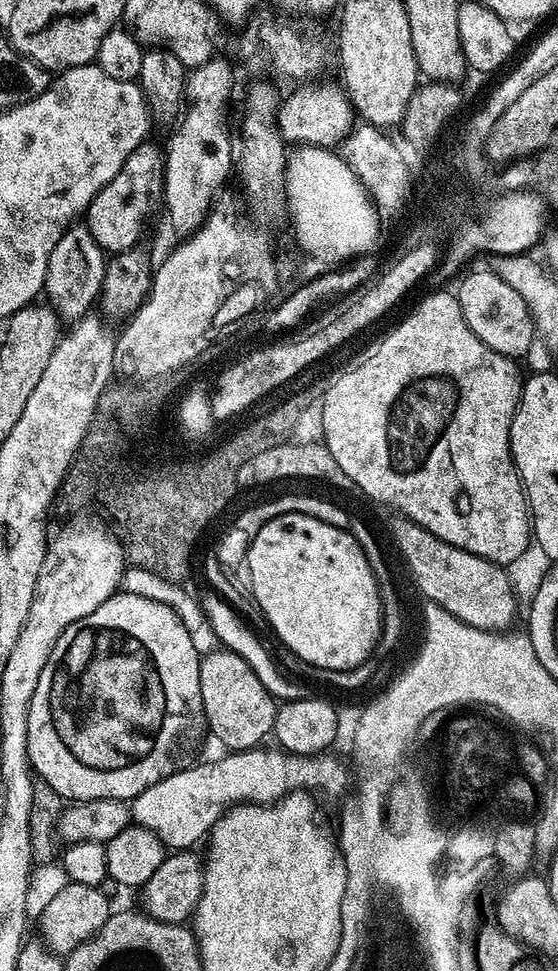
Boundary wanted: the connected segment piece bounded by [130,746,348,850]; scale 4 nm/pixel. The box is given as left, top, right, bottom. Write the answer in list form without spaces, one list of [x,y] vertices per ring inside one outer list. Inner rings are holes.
[[[257,746],[224,754],[221,760],[213,764],[193,762],[180,772],[171,772],[162,782],[154,782],[154,786],[146,786],[142,794],[130,801],[132,809],[132,824],[158,834],[168,850],[192,850],[196,843],[203,841],[212,831],[212,827],[220,821],[224,813],[236,807],[237,804],[275,804],[289,792],[305,791],[309,794],[325,792],[328,796],[340,796],[348,788],[348,772],[344,764],[332,754],[317,756],[294,756],[279,747],[272,748]]]

